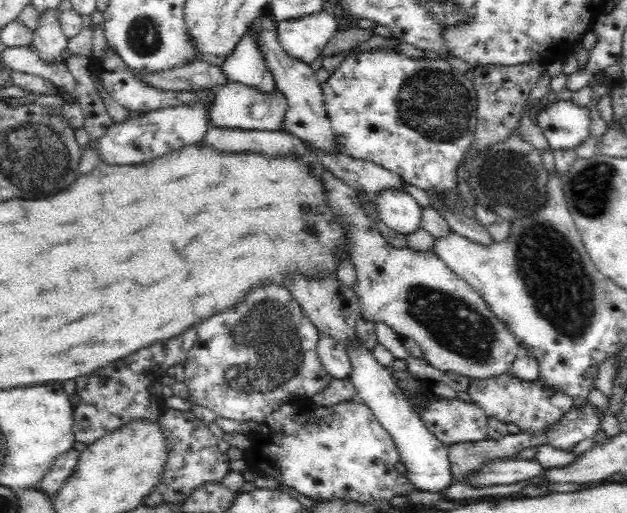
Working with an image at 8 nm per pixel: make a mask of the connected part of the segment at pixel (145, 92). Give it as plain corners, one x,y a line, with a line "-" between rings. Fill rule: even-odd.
108,45
103,49
103,53
99,56
90,54
88,56
89,68
91,70
91,78
93,82
99,82
101,87
118,102
131,112
140,112
141,114
156,111
162,108
175,108
177,105
192,105
195,101
207,101
211,106
214,101
215,91
177,91
163,90
156,86
151,86
136,77
136,73
129,68
124,60
118,56
117,52

